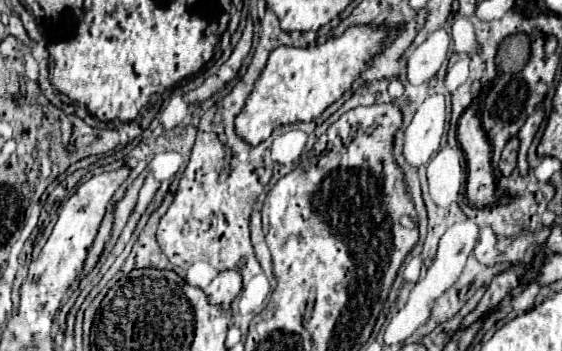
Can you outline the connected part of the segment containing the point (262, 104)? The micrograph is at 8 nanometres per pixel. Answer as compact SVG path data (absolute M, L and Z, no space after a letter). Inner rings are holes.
M362 24L350 26L342 36L330 38L324 44L308 48L276 48L268 58L268 66L264 68L260 82L256 82L252 98L248 98L240 118L236 118L236 134L240 134L240 138L244 138L248 144L256 146L280 124L310 122L318 118L330 104L350 90L354 80L368 68L368 62L390 46L400 32L402 26Z

